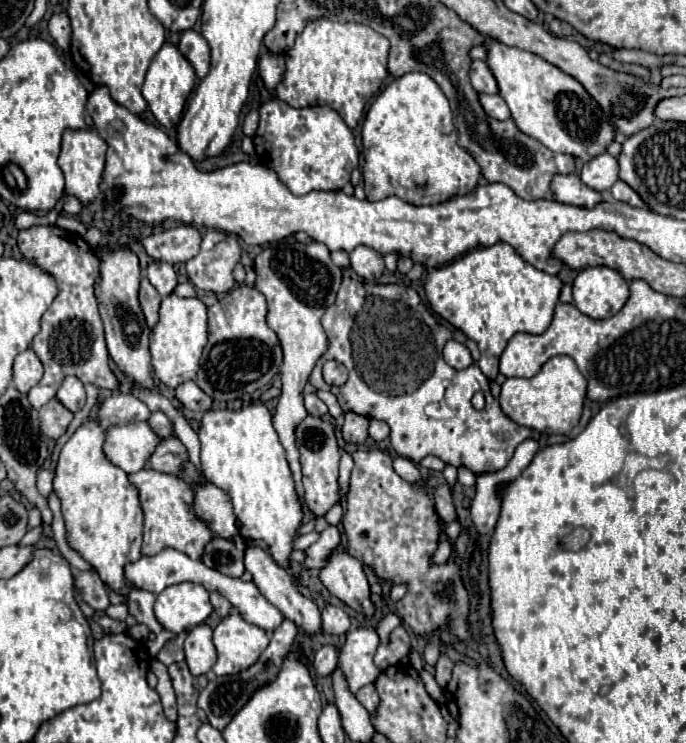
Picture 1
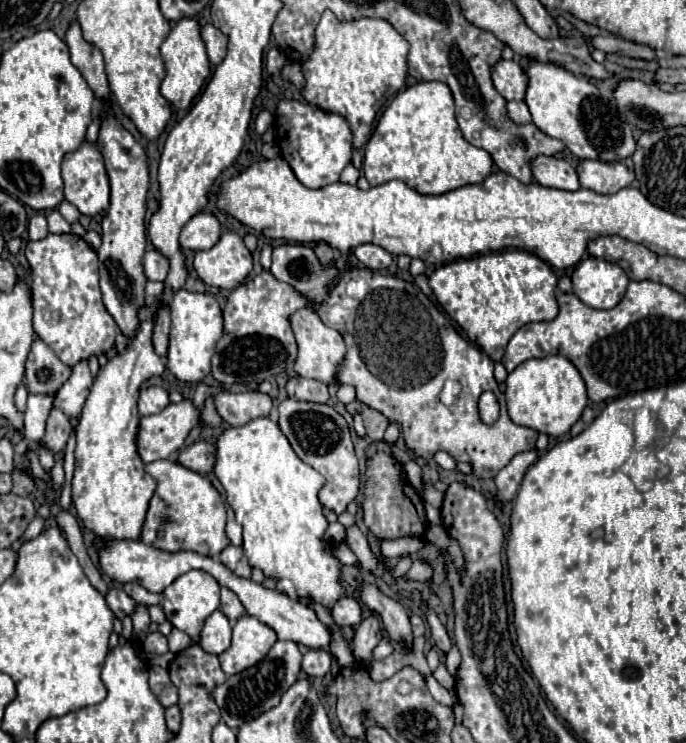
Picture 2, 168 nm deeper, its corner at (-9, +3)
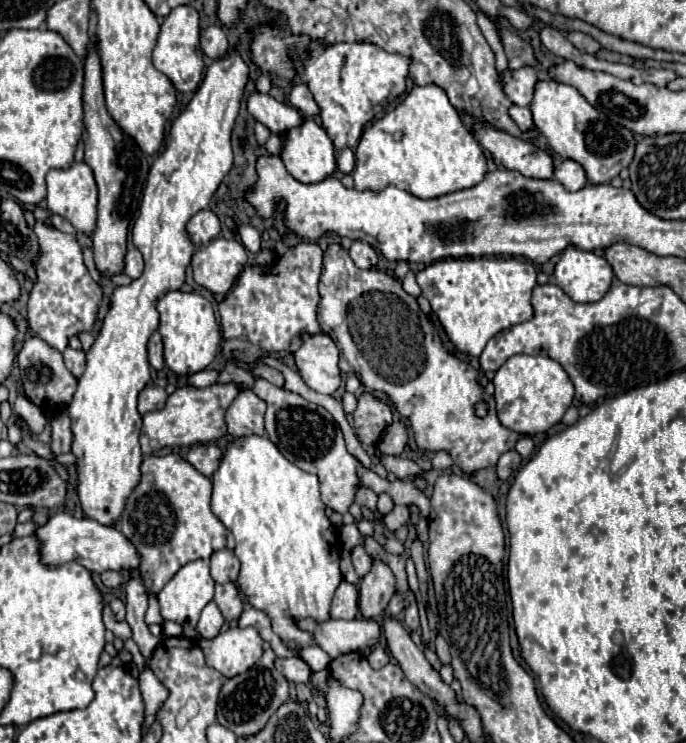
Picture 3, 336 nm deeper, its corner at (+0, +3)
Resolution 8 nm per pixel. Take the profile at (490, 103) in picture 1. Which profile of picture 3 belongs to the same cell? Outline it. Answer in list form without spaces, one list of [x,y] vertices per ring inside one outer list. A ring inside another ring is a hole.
[[[512,106],[510,110],[508,110],[508,114],[510,114],[510,118],[518,124],[518,128],[520,130],[530,130],[534,124],[532,124],[532,112],[530,112],[530,108],[528,106]]]

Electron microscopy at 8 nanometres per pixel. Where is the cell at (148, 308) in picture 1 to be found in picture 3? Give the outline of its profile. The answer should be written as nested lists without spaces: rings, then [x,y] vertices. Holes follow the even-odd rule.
[[[158,330],[148,340],[148,360],[150,360],[152,368],[156,368],[156,370],[160,370],[164,366],[164,358],[162,358],[162,338],[160,338],[160,332]]]

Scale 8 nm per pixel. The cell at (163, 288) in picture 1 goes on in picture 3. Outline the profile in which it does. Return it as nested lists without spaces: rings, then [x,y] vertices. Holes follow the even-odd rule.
[[[136,248],[128,250],[128,252],[126,252],[124,274],[128,274],[130,278],[136,278],[136,276],[140,276],[142,272],[144,272],[144,258],[142,258],[142,254],[140,254]]]

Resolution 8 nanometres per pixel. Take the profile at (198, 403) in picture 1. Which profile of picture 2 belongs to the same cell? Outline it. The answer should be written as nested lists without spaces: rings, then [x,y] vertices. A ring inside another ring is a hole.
[[[219,392],[219,394],[213,394],[213,398],[215,398],[215,408],[219,416],[229,426],[245,426],[255,418],[269,416],[273,408],[271,396],[263,392],[241,392],[241,394]]]

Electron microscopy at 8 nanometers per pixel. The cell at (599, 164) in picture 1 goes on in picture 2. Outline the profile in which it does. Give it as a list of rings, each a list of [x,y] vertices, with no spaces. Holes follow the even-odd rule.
[[[581,160],[577,166],[577,176],[583,188],[599,194],[613,194],[629,186],[635,178],[623,162],[607,164],[601,160]]]

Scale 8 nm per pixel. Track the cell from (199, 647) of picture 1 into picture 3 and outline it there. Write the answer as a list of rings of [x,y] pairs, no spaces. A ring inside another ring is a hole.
[[[214,602],[206,604],[206,608],[202,610],[200,614],[200,620],[198,620],[198,632],[204,640],[212,640],[220,634],[220,628],[224,624],[224,618],[218,610],[218,606]]]

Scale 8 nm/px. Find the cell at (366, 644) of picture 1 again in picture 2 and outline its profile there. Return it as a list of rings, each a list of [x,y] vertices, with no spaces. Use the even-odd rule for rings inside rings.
[[[371,614],[357,626],[357,636],[353,638],[353,654],[359,664],[369,664],[369,656],[373,648],[381,640],[381,628],[379,628],[379,618]]]

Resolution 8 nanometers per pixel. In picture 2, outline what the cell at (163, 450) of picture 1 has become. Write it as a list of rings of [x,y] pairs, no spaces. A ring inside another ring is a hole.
[[[199,440],[199,442],[183,448],[177,456],[177,462],[203,476],[209,476],[215,466],[215,444]]]

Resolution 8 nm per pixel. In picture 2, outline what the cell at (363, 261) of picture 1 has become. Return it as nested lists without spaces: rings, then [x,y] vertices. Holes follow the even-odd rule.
[[[361,244],[355,248],[353,254],[357,256],[357,260],[363,266],[367,266],[371,270],[385,270],[393,262],[391,254],[387,250],[383,250],[381,246],[375,246],[375,244]]]

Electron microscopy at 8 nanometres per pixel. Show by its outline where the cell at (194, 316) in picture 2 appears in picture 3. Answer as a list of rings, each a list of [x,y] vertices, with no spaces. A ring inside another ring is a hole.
[[[168,292],[164,298],[158,300],[158,312],[160,312],[160,334],[164,342],[164,362],[166,366],[182,376],[196,374],[204,370],[218,352],[220,344],[220,328],[214,318],[212,304],[194,292]]]

